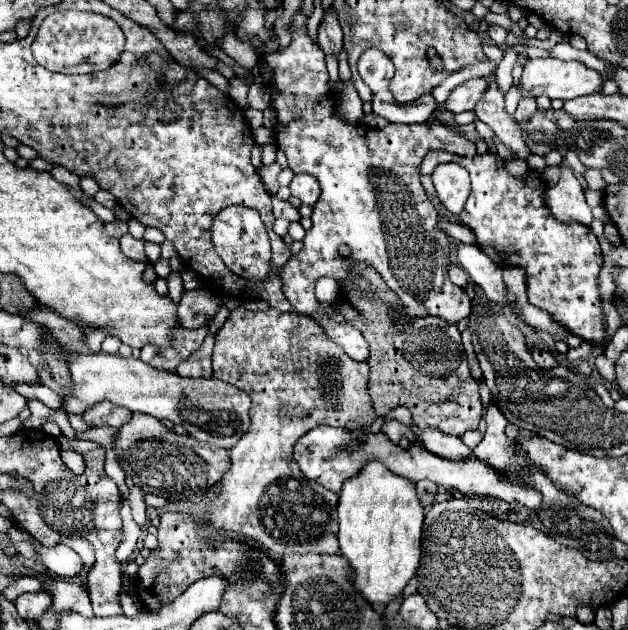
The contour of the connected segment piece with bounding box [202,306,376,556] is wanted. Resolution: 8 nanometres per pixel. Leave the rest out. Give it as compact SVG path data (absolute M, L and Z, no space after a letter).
M242 306L234 308L230 318L226 320L224 328L216 334L216 344L214 344L214 356L212 356L212 366L214 366L214 376L222 382L228 382L240 390L244 390L250 398L252 398L252 408L250 408L250 428L248 432L240 438L240 442L230 450L230 470L224 474L222 478L222 488L216 496L216 500L212 500L212 504L206 508L202 520L214 530L214 538L218 540L226 540L228 534L238 534L238 536L246 536L250 540L254 540L262 550L274 550L276 554L340 554L338 548L338 518L336 518L336 506L338 506L338 494L322 488L318 482L308 480L298 464L294 462L294 444L298 442L298 438L306 432L310 432L312 428L320 426L320 424L328 424L328 426L336 426L336 428L346 428L346 430L360 430L368 424L372 424L376 420L376 412L368 394L368 362L356 362L352 360L338 344L334 344L332 340L328 340L326 332L322 330L322 326L318 326L310 316L302 316L296 312L280 312L276 308L268 308L268 310L244 310Z

